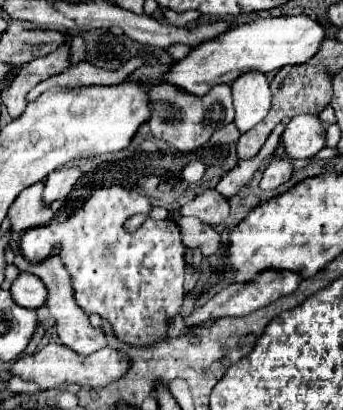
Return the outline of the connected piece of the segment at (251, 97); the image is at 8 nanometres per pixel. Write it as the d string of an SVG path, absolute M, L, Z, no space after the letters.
M244 73L232 85L236 127L244 133L270 111L270 89L264 73Z

